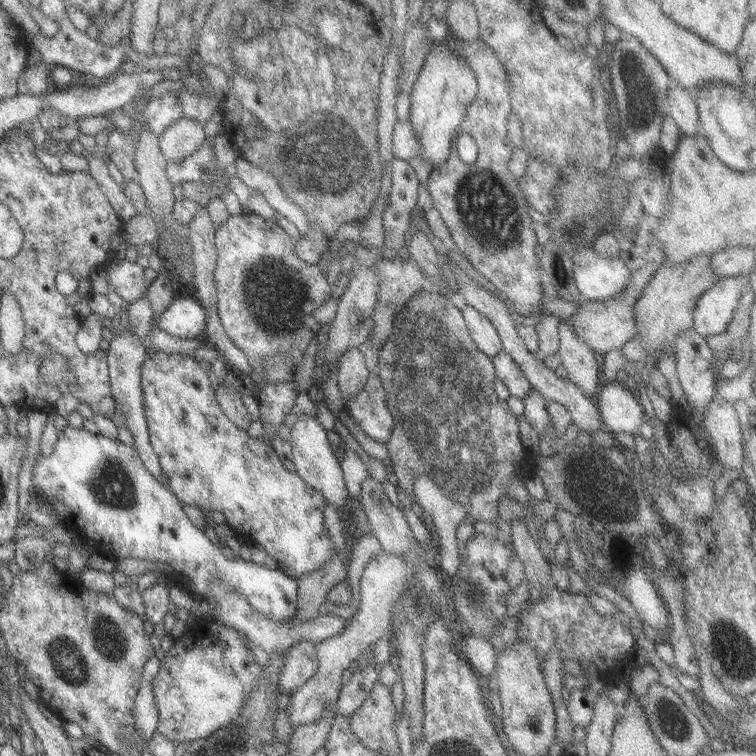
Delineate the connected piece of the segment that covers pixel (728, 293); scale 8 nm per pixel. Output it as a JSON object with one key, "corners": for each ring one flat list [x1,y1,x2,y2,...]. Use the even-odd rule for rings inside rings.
{"corners":[[749,276,725,277,717,280,702,294,693,312,696,333,704,339,708,336,723,336,749,282]]}

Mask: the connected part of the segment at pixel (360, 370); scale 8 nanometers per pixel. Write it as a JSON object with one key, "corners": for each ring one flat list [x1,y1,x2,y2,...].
{"corners":[[352,348,344,352,337,367,337,381,341,397,357,396,364,388,370,375,363,354,358,348]]}

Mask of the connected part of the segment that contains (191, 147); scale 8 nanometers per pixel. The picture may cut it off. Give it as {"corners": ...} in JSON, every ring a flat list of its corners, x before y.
{"corners":[[182,117,173,122,167,129,158,135,159,147,166,160,184,160,199,148,206,140,204,124]]}

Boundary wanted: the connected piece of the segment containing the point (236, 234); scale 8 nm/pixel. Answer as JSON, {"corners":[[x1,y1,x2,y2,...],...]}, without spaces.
{"corners":[[253,213,230,216,230,219,228,219,224,225,215,230,217,262,216,268,214,268,214,287,216,287,217,292,217,313,219,314,219,319,226,335,234,342,235,346,238,346,238,348,244,352,247,361,256,374,262,370,264,361,267,361,268,357,276,354,290,357,291,361,294,361,297,367,302,363,302,356,306,354,306,350,310,345,310,341,314,338,314,334,320,332,320,324,318,324,316,319,312,316,312,311,315,308,326,304,326,300,332,296,334,288,328,284,327,278,324,277,322,273,322,264,312,265,309,261,302,262,302,259,298,259,298,255,296,255,295,244,296,241,292,240,284,231,282,231,280,227,276,225,276,222,266,220]]}

